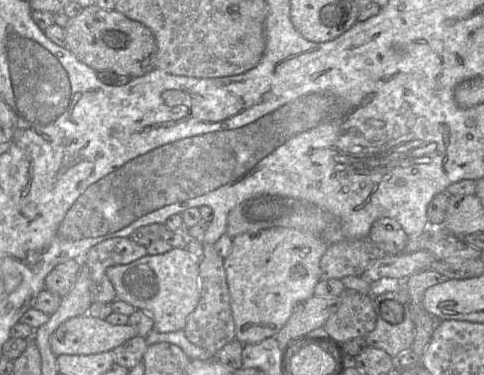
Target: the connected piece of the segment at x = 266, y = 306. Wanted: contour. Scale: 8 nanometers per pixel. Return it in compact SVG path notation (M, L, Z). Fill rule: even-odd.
M291 228L245 233L232 238L232 241L232 250L228 257L224 258L224 268L235 323L235 339L243 345L255 344L276 336L295 308L314 296L314 289L321 279L320 262L329 245L312 233Z

